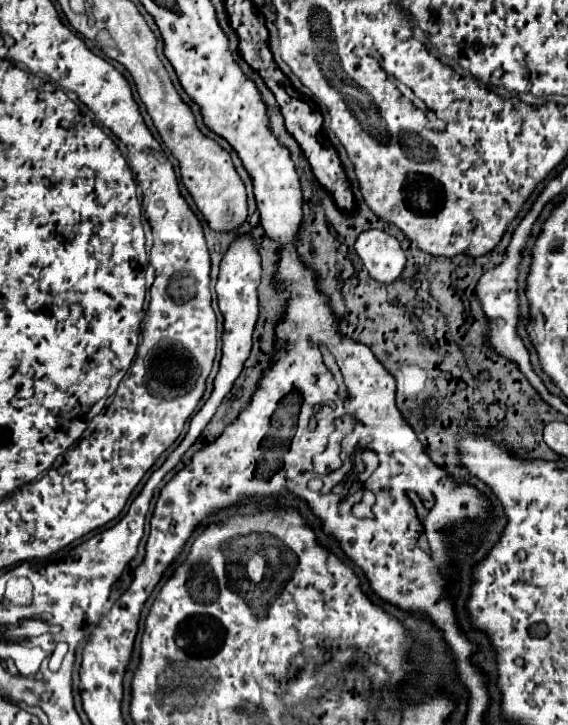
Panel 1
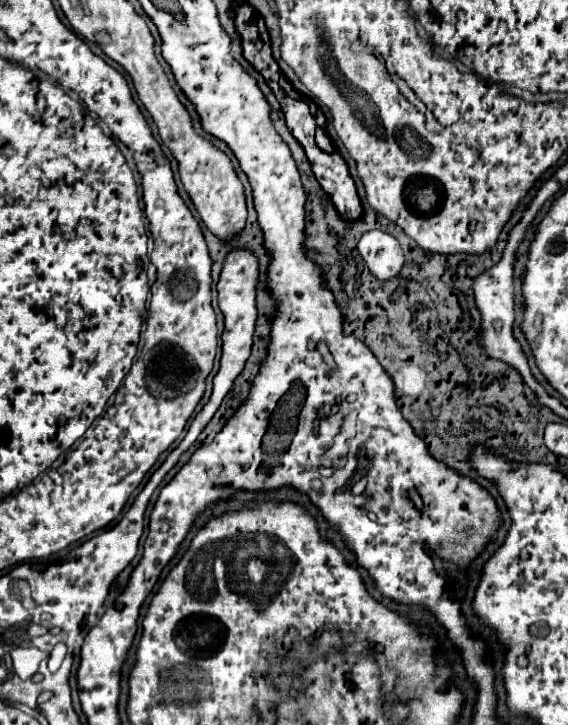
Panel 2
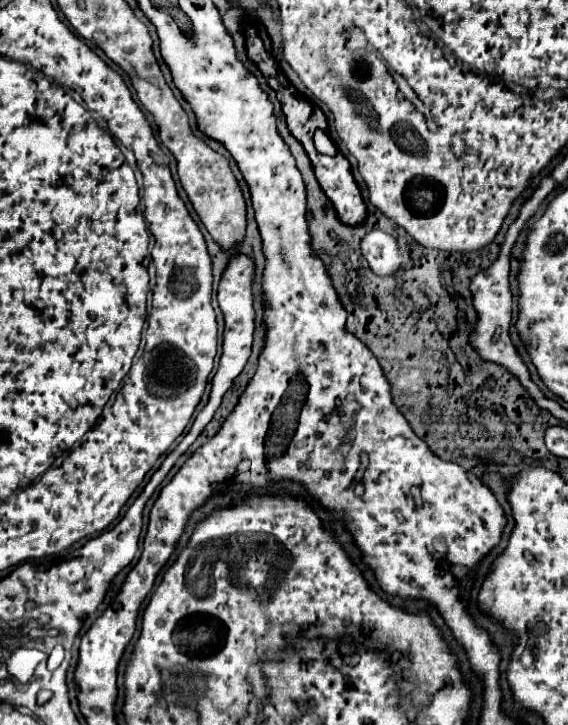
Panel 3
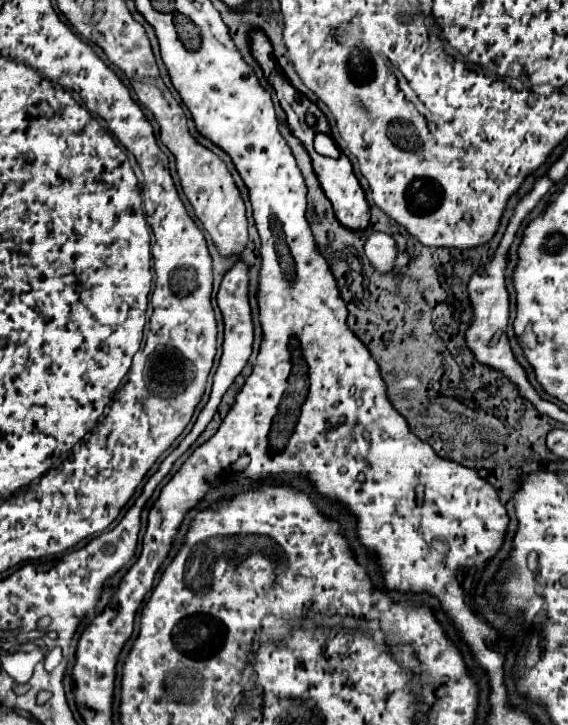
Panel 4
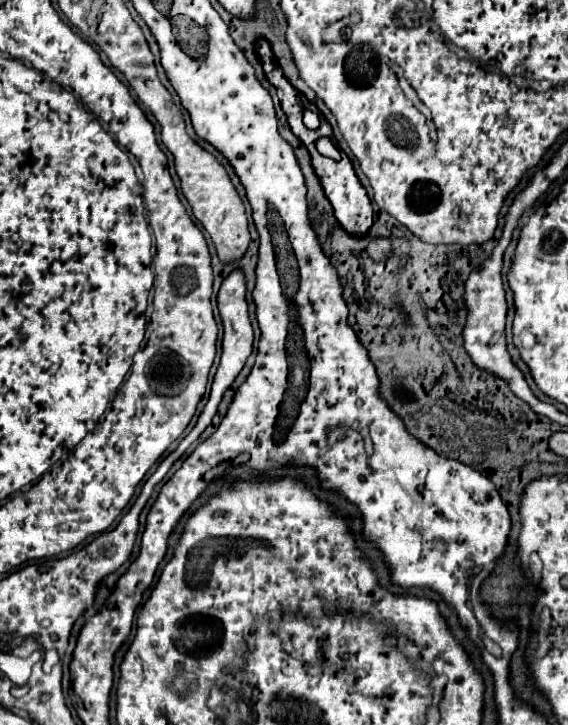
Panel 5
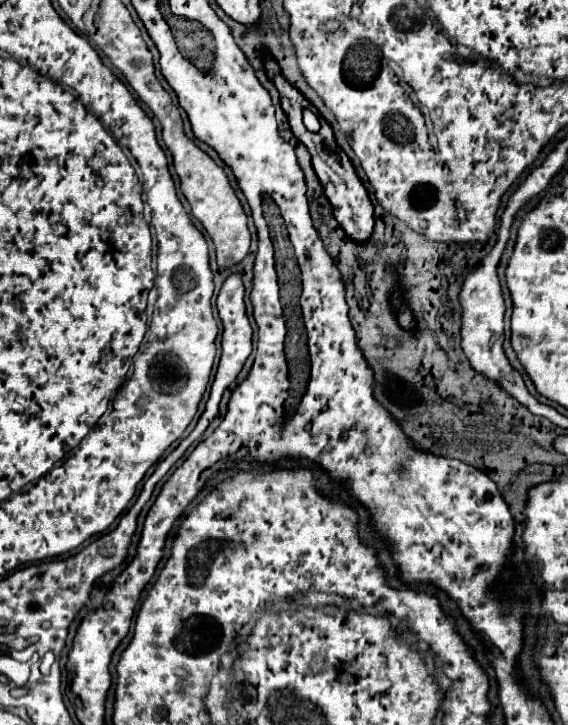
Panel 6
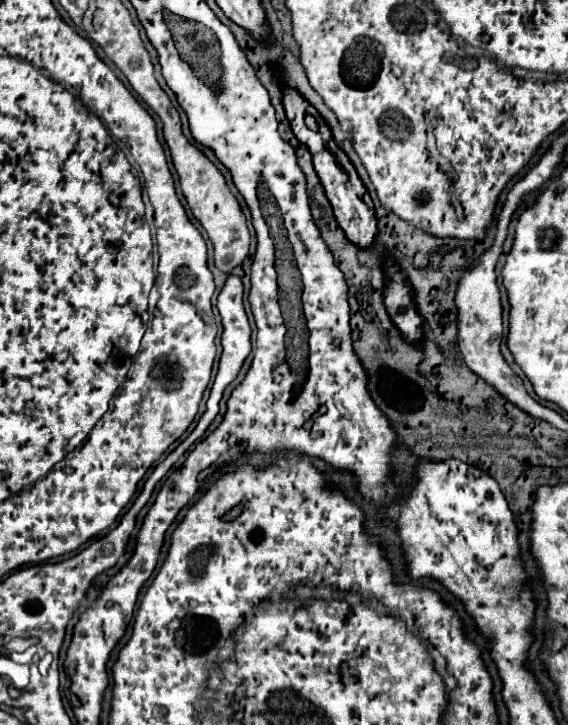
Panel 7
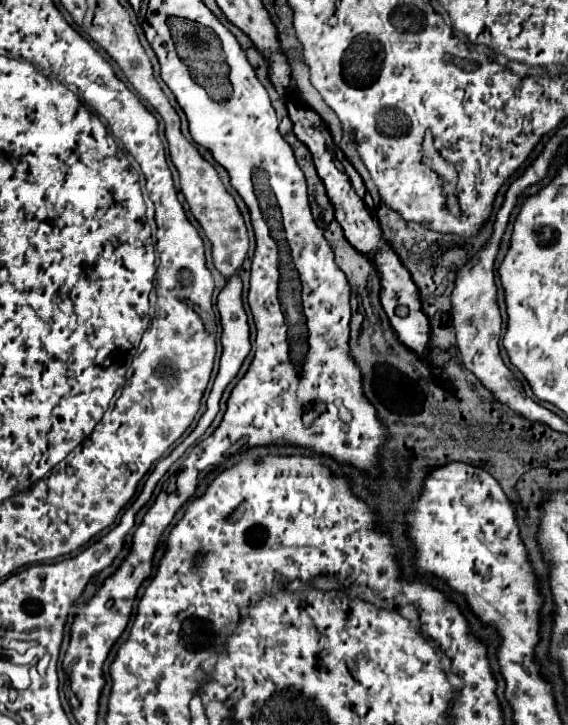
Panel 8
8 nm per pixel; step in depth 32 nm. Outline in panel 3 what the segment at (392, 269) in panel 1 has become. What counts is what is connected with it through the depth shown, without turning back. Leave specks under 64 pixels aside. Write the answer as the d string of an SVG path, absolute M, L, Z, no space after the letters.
M382 230L368 232L360 242L360 250L370 264L370 270L378 276L392 276L402 264L398 242Z

